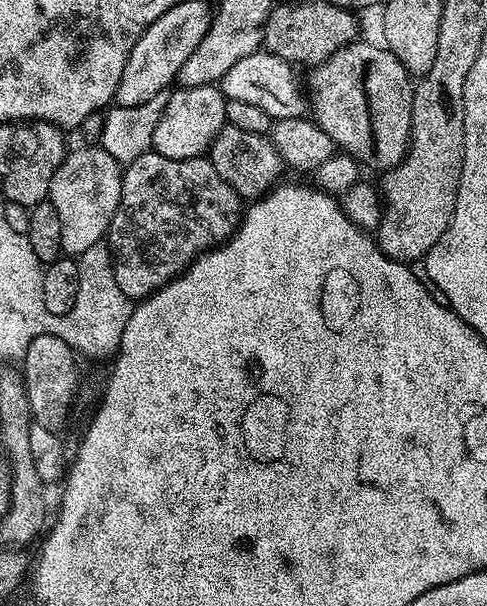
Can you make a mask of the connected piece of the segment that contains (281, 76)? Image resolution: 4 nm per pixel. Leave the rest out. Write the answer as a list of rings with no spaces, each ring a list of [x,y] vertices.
[[[260,48],[252,56],[244,56],[244,60],[236,60],[232,68],[222,77],[220,89],[231,103],[243,102],[246,106],[255,106],[263,110],[270,120],[279,118],[301,118],[307,113],[308,98],[304,86],[298,83],[298,74],[291,63],[280,56]]]

